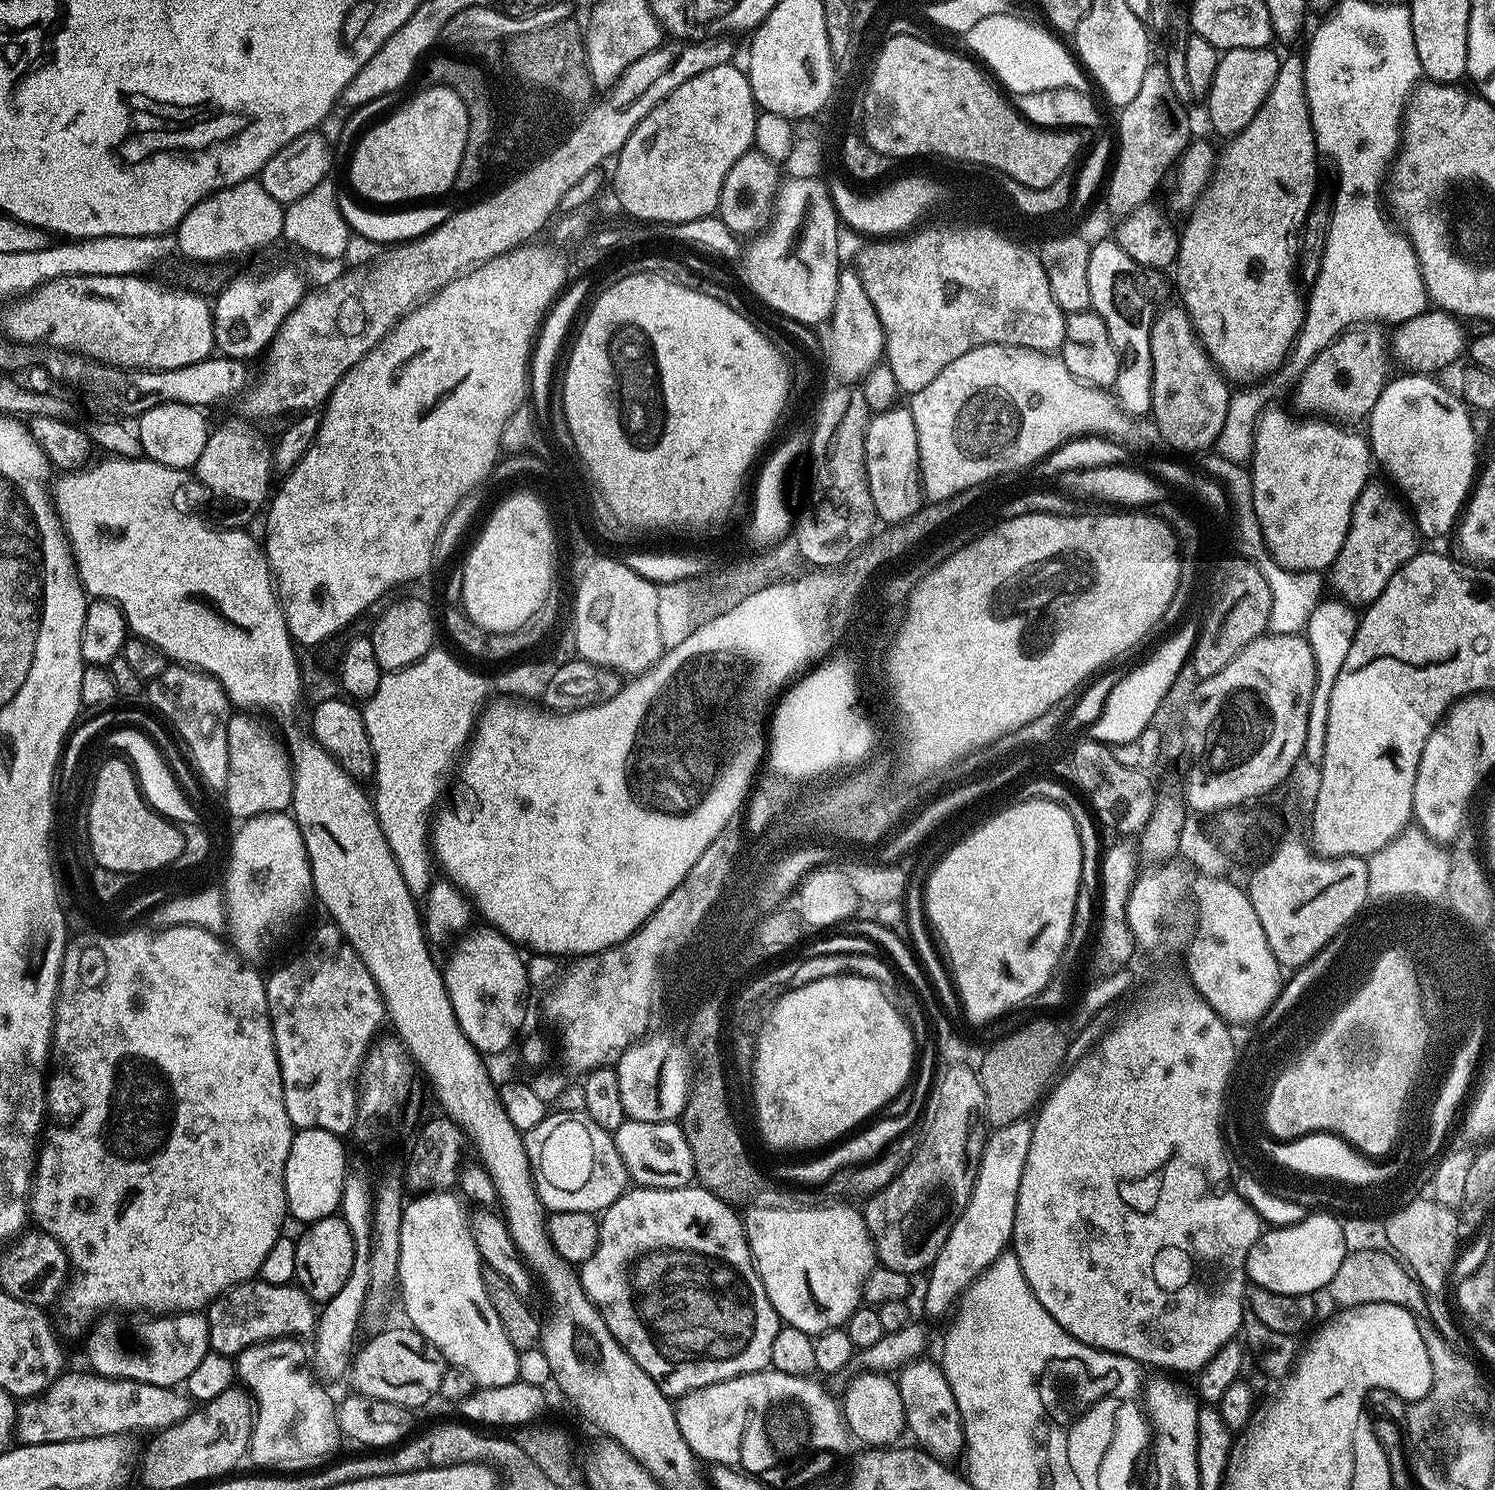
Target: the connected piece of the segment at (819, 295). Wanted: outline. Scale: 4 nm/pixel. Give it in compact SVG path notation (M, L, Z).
M820 178L785 179L777 187L766 227L759 233L761 236L742 256L744 276L753 294L781 317L811 326L823 325L831 317L842 271L842 224L829 185L822 181Z

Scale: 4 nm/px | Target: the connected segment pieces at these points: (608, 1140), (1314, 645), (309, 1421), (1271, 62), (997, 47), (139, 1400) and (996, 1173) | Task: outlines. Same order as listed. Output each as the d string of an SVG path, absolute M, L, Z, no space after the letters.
M555 1112L545 1116L534 1130L523 1133L538 1198L549 1213L603 1213L630 1184L613 1133L602 1130L597 1124L580 1121L568 1112Z
M1320 602L1308 616L1306 625L1306 639L1308 645L1314 650L1314 660L1316 671L1319 673L1314 698L1310 706L1310 718L1306 726L1306 746L1304 747L1303 759L1309 760L1313 766L1324 763L1324 751L1326 750L1326 736L1328 726L1328 703L1332 694L1333 674L1342 670L1342 662L1346 662L1346 654L1350 654L1352 640L1356 636L1356 626L1358 623L1357 613L1347 607L1331 608L1325 602Z
M275 1338L252 1344L238 1353L235 1361L239 1379L245 1380L243 1383L258 1401L252 1426L252 1445L248 1448L250 1460L256 1464L272 1464L271 1471L276 1474L299 1474L306 1468L303 1460L320 1460L339 1446L342 1433L337 1405L334 1400L332 1404L326 1393L316 1392L317 1381L307 1367L303 1372L292 1372L292 1338Z
M1229 48L1218 62L1218 70L1214 76L1212 89L1208 92L1208 120L1212 128L1223 138L1237 136L1238 133L1258 114L1262 102L1270 94L1274 82L1278 78L1281 57L1266 48Z
M990 15L986 18L986 57L982 62L991 73L1000 78L999 83L1013 95L1070 88L1086 92L1089 79L1077 59L1068 60L1067 52L1060 48L1065 44L1061 39L1054 44L1055 35L1022 19L1020 15Z
M91 1371L68 1372L56 1377L36 1396L19 1401L15 1414L14 1436L21 1445L61 1444L99 1436L117 1436L139 1428L163 1430L186 1418L190 1400L183 1391L163 1388L137 1380L111 1380Z
M1027 1119L1016 1120L1013 1124L999 1125L993 1132L996 1133L993 1136L991 1133L984 1141L984 1153L970 1202L966 1210L962 1210L958 1222L954 1222L954 1230L950 1230L927 1273L925 1313L929 1317L942 1315L948 1307L951 1309L964 1289L1012 1243L1018 1186L1022 1182L1026 1154L1030 1150L1032 1124Z

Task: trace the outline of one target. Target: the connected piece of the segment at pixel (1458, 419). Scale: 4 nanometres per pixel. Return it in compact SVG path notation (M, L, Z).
M1400 374L1397 380L1389 379L1385 383L1382 394L1378 398L1378 402L1374 402L1372 413L1366 417L1366 425L1368 424L1368 432L1366 431L1366 439L1371 447L1372 455L1375 463L1380 464L1388 471L1387 479L1402 493L1403 499L1410 505L1411 511L1416 517L1416 525L1421 533L1425 536L1444 536L1448 531L1457 527L1458 521L1462 516L1462 509L1465 507L1466 501L1474 487L1474 481L1478 476L1478 464L1476 468L1476 432L1472 429L1472 416L1467 404L1459 395L1447 392L1442 385L1439 384L1439 379L1433 378L1428 374Z

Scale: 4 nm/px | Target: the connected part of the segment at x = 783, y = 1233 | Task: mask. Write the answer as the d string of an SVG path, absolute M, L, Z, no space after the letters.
M828 1202L825 1208L809 1206L800 1210L753 1206L743 1213L742 1219L752 1259L756 1261L756 1273L781 1321L809 1334L844 1328L854 1310L861 1307L864 1285L878 1264L863 1211L848 1202Z

